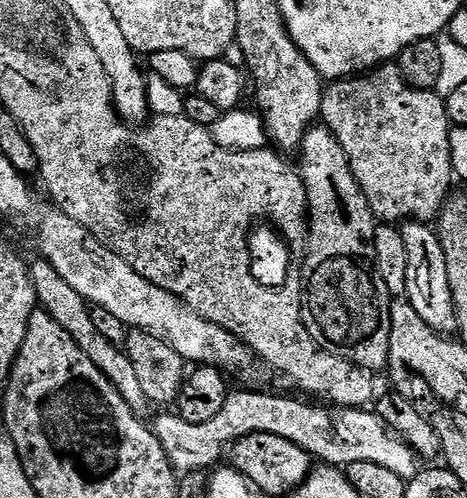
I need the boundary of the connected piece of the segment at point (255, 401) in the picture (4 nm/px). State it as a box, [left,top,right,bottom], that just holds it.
[154,389,421,482]

